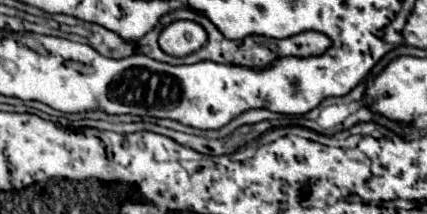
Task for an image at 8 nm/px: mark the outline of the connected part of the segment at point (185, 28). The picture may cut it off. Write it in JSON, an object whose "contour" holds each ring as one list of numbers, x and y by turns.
{"contour":[[176,20,160,34,160,48,170,56,188,56,206,44,204,28,192,20]]}

